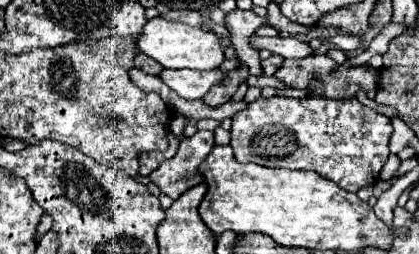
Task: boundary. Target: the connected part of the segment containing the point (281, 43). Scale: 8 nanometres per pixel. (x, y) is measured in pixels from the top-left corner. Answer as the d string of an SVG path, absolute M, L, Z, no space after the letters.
M254 35L254 37L250 37L250 45L256 51L268 49L272 55L280 55L284 59L308 57L312 53L308 43L302 43L294 37L258 37L258 35Z

